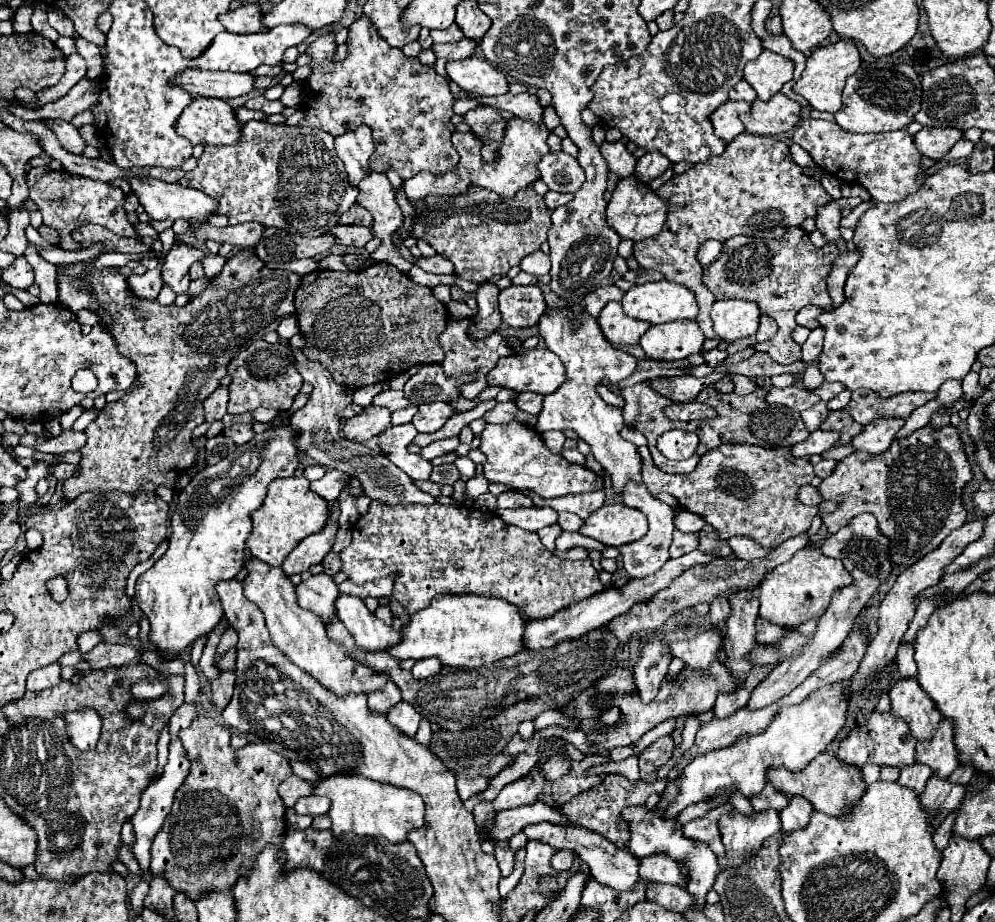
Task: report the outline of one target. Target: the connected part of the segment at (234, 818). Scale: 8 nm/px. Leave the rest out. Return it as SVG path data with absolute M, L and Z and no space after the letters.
M204 715L196 717L192 725L180 733L180 739L186 749L186 757L190 759L190 773L176 791L172 811L152 843L150 871L154 875L164 873L166 881L190 899L210 891L228 893L240 873L252 869L252 863L264 845L282 845L286 831L286 807L278 795L278 785L292 775L292 767L286 757L268 749L264 743L248 743L240 751L234 751L230 747L230 731Z

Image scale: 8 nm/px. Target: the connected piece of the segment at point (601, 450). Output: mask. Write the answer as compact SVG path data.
M550 309L540 317L538 323L538 333L546 343L546 349L556 353L564 367L566 367L566 377L568 381L556 391L544 397L544 409L538 417L536 429L540 433L550 431L550 429L572 429L582 437L590 449L596 461L610 473L612 479L612 489L614 493L622 495L624 487L628 481L642 483L642 473L640 473L640 453L634 443L626 441L620 437L620 429L624 427L624 417L622 417L622 407L612 407L600 399L596 393L596 385L602 383L602 377L608 377L612 385L620 383L621 380L630 377L636 371L636 357L614 349L606 337L600 333L600 327L596 325L594 317L588 317L588 313L580 313L580 329L572 329L572 309Z

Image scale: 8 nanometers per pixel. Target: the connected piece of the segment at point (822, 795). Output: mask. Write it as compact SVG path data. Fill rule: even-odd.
M820 753L814 761L810 761L802 771L788 771L788 769L770 769L768 771L768 781L782 791L788 797L800 795L806 797L816 811L822 811L826 815L840 815L842 809L848 803L856 803L862 793L866 791L866 783L862 779L862 771L858 767L842 763L834 753ZM852 795L858 795L852 799Z

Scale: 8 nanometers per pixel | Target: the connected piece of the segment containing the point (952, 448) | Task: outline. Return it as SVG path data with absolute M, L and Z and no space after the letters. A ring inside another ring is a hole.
M926 425L914 431L910 437L902 437L892 443L892 447L880 455L856 451L850 457L838 461L834 473L826 477L818 491L824 501L838 501L840 505L832 513L824 513L822 521L828 527L828 533L834 535L840 527L850 525L852 517L858 513L872 513L878 517L878 529L890 539L890 561L892 565L914 565L926 553L934 551L950 531L962 527L966 523L966 509L962 507L962 489L972 481L972 467L968 463L964 445L960 441L960 433L954 425L946 425L936 429L934 425Z

